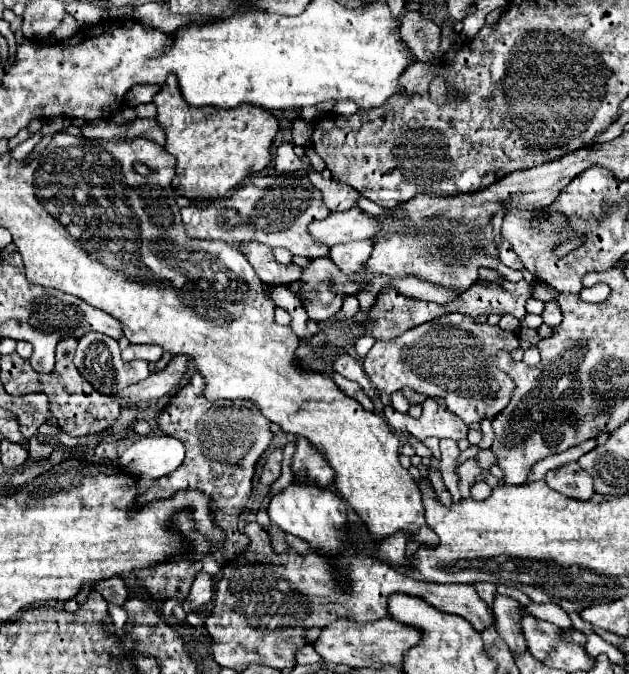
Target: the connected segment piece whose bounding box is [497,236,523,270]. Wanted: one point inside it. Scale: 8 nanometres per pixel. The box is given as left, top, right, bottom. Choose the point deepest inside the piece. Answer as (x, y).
(506, 255)

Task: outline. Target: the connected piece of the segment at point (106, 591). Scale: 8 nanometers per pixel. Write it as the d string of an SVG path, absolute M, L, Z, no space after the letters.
M113 576L109 580L97 582L95 590L101 592L101 596L109 602L109 604L117 604L123 606L127 600L127 588L125 588L125 580L121 576Z

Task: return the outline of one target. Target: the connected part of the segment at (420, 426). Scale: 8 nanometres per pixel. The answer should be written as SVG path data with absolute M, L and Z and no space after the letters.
M435 400L423 404L421 418L411 418L409 414L401 414L395 408L387 406L385 420L393 430L409 432L417 440L423 440L427 436L461 440L461 438L467 438L467 432L469 432L469 428L457 416L453 416L453 412L439 406Z

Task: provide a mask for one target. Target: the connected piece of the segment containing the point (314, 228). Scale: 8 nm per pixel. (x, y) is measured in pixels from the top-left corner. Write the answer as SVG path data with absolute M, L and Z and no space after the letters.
M359 206L351 208L347 212L333 212L329 218L313 222L309 226L309 232L319 240L325 242L329 248L341 242L351 240L365 240L375 238L375 234L381 230L381 222L363 212Z

